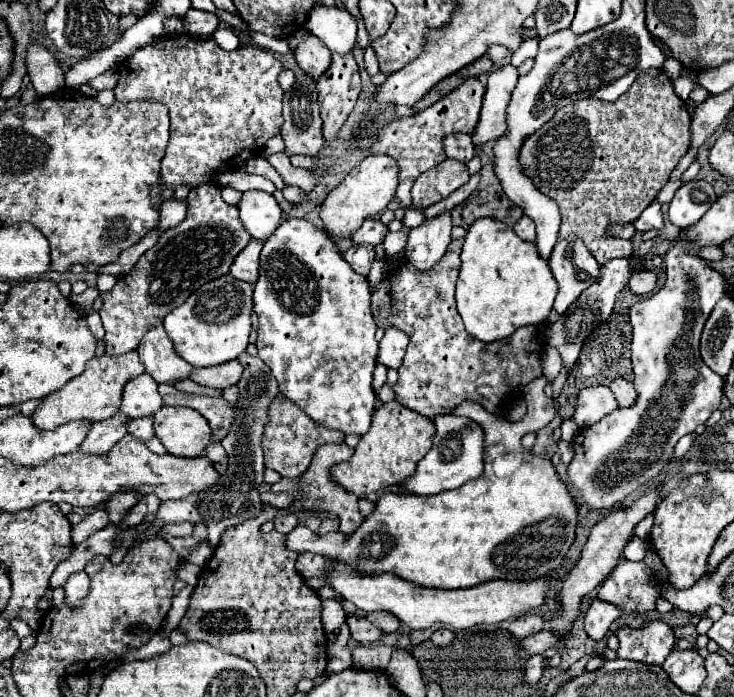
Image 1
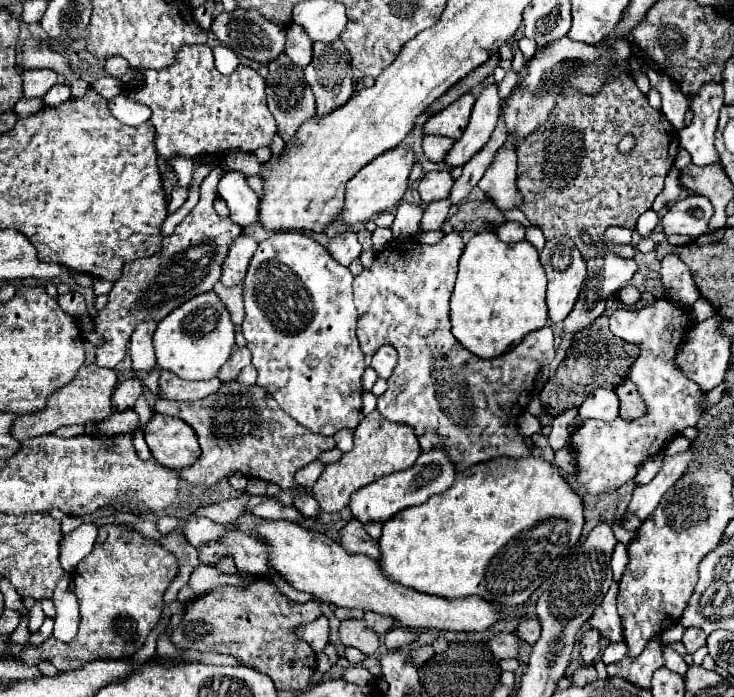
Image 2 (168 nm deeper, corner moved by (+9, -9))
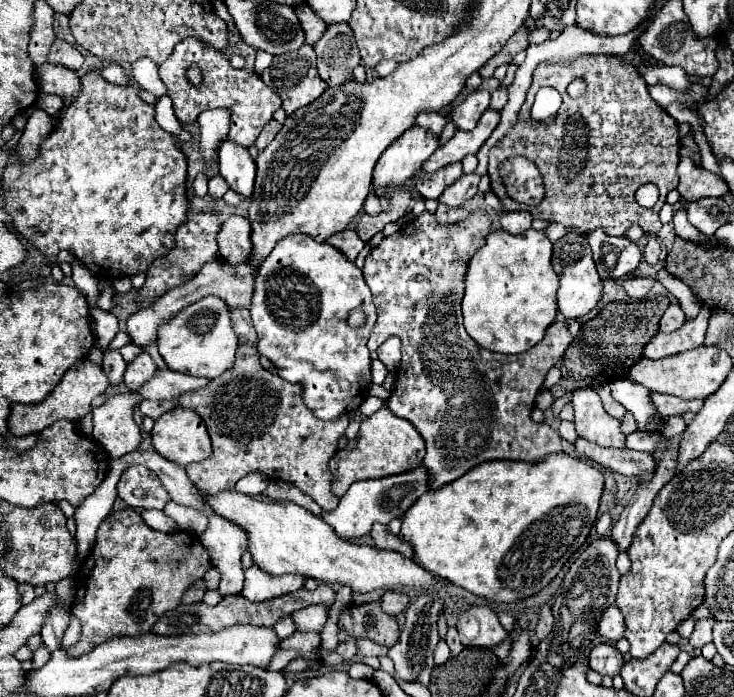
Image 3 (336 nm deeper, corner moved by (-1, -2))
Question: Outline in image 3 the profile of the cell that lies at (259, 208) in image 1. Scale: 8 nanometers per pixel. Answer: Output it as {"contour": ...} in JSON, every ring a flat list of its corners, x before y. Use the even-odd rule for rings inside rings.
{"contour":[[222,143,220,147,220,175,226,179,228,187,244,197,244,201,252,199,254,179,256,179,256,163,250,157,246,147,238,147,236,143]]}

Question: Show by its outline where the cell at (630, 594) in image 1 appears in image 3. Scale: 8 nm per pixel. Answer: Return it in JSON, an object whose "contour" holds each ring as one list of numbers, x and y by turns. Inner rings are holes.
{"contour":[[610,605,604,611,604,615,600,619,600,625,598,625,598,631,600,631,602,637,608,637,612,641,618,641,618,639,624,637,626,627,624,627,624,617,622,617,622,613,620,613,618,607]]}

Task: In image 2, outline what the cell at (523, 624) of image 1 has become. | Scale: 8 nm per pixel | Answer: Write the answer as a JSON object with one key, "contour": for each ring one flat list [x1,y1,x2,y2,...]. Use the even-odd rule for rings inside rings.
{"contour":[[536,618,520,622,520,626,516,630,516,636,526,644,534,644,540,638,540,622]]}

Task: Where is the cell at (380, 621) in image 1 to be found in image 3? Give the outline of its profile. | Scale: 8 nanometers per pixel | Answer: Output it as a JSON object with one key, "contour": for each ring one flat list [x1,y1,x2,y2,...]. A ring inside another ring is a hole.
{"contour":[[386,591,386,593,382,595,382,609,384,609,384,613,394,615,394,617,400,615,400,613,406,609,408,603,410,603,408,595,398,593,398,591]]}

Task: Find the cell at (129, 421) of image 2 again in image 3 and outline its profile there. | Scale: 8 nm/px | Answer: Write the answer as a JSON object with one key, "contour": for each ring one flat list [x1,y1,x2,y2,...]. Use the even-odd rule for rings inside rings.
{"contour":[[146,399,146,401,142,401,142,415,158,419,166,411,170,411,172,407,174,407,174,401,148,401]]}

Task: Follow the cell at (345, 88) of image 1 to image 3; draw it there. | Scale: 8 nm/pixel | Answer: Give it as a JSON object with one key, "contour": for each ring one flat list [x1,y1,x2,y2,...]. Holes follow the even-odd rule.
{"contour":[[348,23,326,27,322,39,314,45,318,75,328,87,340,87,354,79,352,71,360,65,360,53]]}

